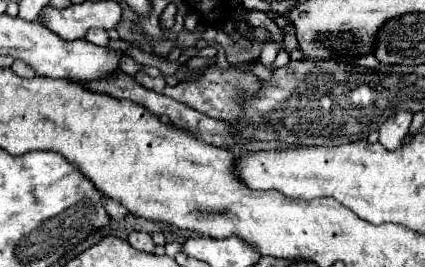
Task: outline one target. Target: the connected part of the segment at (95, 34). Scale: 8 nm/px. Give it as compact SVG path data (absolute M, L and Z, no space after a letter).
M91 29L91 31L87 31L87 35L85 35L85 41L89 41L89 43L95 43L95 45L107 45L109 37L107 37L107 33L105 33L103 29Z

